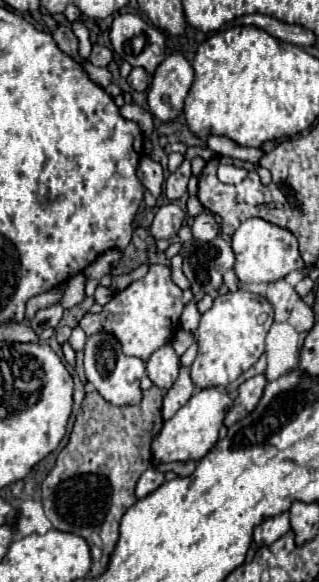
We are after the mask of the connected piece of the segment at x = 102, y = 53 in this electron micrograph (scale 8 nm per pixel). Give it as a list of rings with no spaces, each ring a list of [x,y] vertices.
[[[94,44],[92,46],[92,54],[90,54],[90,62],[94,66],[108,66],[112,60],[112,52],[106,48],[106,46],[100,46],[100,44]]]

